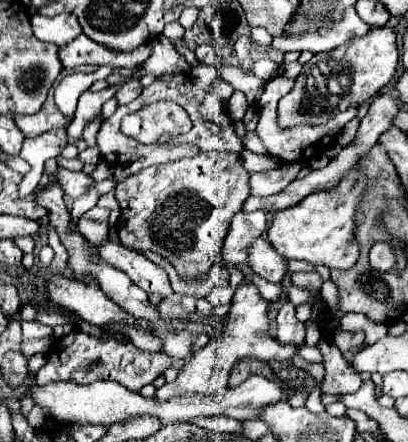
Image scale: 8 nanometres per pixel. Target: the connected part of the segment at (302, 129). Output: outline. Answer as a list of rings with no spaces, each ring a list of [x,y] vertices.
[[[274,76],[272,80],[266,82],[264,94],[256,100],[256,112],[258,112],[258,136],[266,148],[266,152],[278,160],[284,162],[298,162],[298,160],[308,160],[312,158],[318,150],[328,148],[328,144],[336,138],[336,134],[340,134],[340,130],[344,128],[346,122],[350,122],[356,114],[358,114],[358,106],[350,106],[346,112],[340,112],[334,116],[334,122],[326,122],[326,124],[318,124],[318,126],[310,126],[310,124],[300,124],[294,128],[280,128],[278,126],[278,114],[276,114],[276,104],[278,100],[288,94],[294,88],[294,78],[284,78],[284,76]]]

